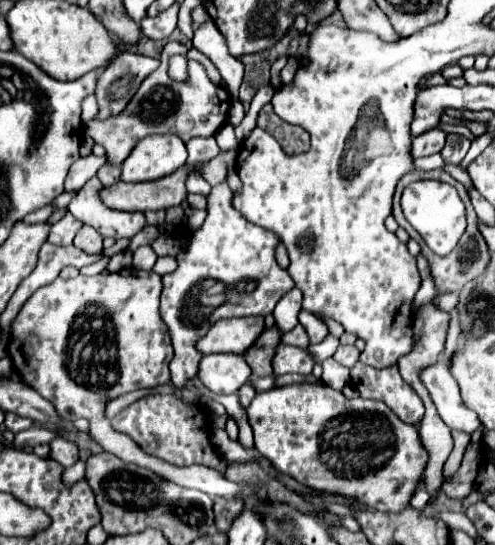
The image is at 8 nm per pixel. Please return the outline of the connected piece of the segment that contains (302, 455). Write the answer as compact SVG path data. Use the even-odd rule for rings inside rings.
M290 384L256 394L246 412L258 452L266 456L278 472L288 474L302 484L318 482L318 488L314 490L326 490L334 496L354 496L376 510L400 512L410 504L410 496L424 476L428 456L420 444L416 426L402 422L378 400L348 400L326 384Z

